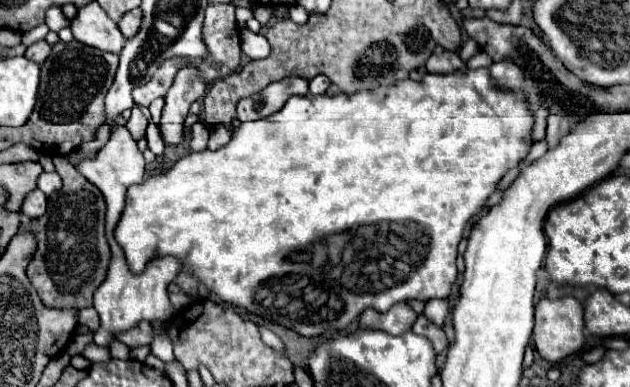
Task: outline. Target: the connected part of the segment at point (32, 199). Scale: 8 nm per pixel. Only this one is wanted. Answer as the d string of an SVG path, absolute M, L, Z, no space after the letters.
M40 189L30 191L22 203L22 213L28 217L42 217L46 213L46 195Z

